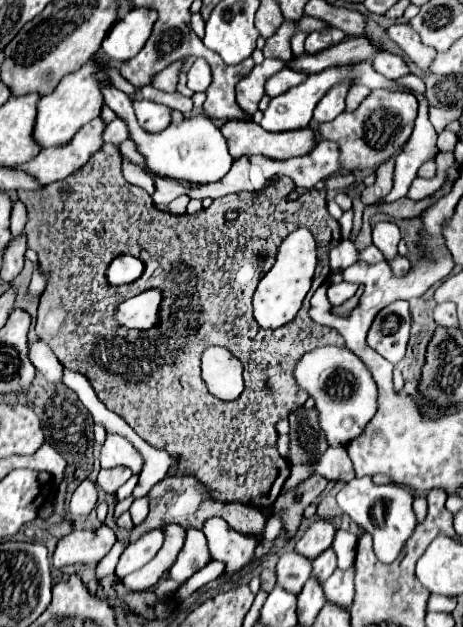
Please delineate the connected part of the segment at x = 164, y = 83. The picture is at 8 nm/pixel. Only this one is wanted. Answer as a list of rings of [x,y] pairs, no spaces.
[[[186,58],[180,59],[180,62],[174,62],[170,64],[166,70],[160,70],[154,80],[152,80],[152,86],[162,90],[162,92],[176,92],[176,82],[178,82],[178,72],[180,72],[180,66],[183,65]]]

